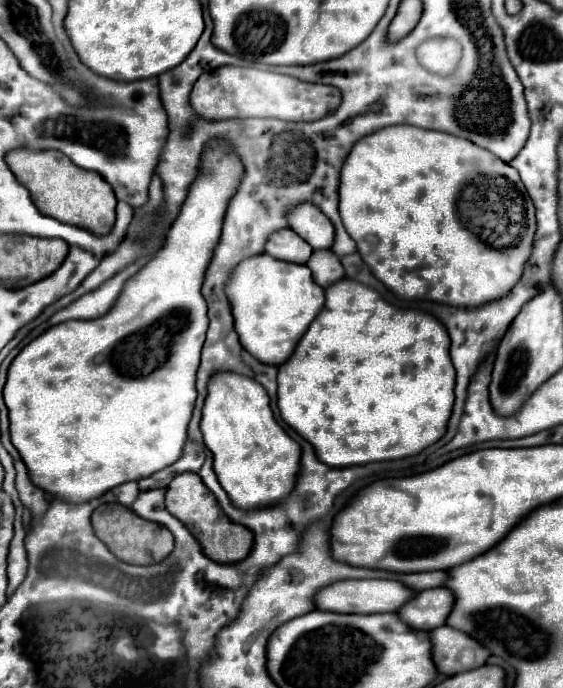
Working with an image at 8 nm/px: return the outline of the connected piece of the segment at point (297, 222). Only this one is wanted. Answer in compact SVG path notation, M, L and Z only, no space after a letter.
M310 203L294 207L288 213L288 223L314 251L330 249L334 243L334 227L330 219Z

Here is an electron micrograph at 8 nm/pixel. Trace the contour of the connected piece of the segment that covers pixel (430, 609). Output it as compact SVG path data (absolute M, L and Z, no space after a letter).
M436 587L420 591L398 611L398 615L414 629L434 629L444 625L448 611L452 611L452 591Z

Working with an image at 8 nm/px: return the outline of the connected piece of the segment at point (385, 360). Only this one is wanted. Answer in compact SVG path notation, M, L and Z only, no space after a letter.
M342 279L326 289L326 303L320 315L312 321L300 343L296 345L296 351L292 357L278 367L278 409L280 417L286 425L290 425L300 437L304 437L308 443L312 443L318 459L322 463L328 463L330 467L352 467L352 465L364 465L374 461L392 461L392 459L404 459L422 453L426 447L436 443L444 433L446 425L452 413L454 403L454 367L450 361L450 339L444 329L444 325L422 311L414 309L398 309L390 303L386 303L378 291L350 279Z

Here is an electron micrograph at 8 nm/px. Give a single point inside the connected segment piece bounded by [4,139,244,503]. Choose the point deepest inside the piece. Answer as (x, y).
(92, 404)

